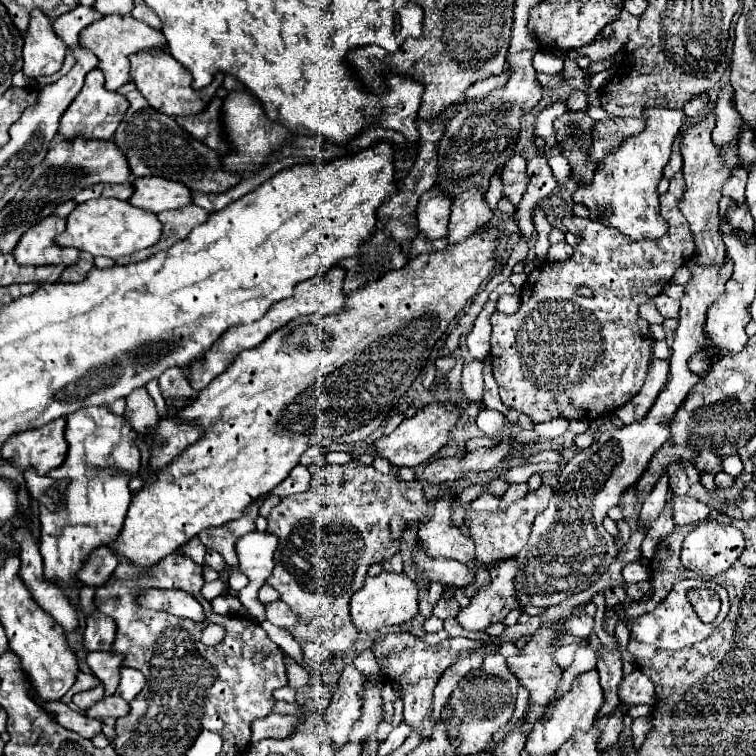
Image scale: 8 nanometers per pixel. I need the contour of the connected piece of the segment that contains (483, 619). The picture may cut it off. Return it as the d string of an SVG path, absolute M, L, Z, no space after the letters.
M507 558L489 566L491 582L483 584L469 598L469 604L459 610L457 622L465 630L483 630L493 622L501 622L501 618L505 618L511 610L521 608L515 590L515 574L515 558Z

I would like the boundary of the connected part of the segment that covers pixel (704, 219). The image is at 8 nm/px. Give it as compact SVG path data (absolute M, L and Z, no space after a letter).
M709 112L705 120L685 128L681 134L681 156L683 156L683 174L685 174L685 194L681 202L681 212L689 220L689 226L695 238L693 260L697 260L701 266L721 266L721 262L725 260L725 244L719 232L721 188L731 176L731 170L741 166L741 158L735 144L727 146L725 152L721 152L713 144L711 140L713 128L715 128L715 112Z

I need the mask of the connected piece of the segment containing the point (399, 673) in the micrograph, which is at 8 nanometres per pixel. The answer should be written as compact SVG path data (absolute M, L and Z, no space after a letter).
M389 634L383 640L377 641L370 646L375 652L377 658L389 658L389 666L385 666L385 670L389 670L389 682L397 684L397 688L403 694L403 718L405 722L421 732L421 742L429 742L431 734L435 726L435 720L431 718L431 704L433 704L433 688L437 686L437 680L441 678L443 670L447 670L455 658L455 654L459 650L475 650L477 654L491 654L495 650L495 646L485 648L481 638L469 640L469 638L447 638L437 646L429 646L425 642L421 642L419 638L411 636L411 634Z

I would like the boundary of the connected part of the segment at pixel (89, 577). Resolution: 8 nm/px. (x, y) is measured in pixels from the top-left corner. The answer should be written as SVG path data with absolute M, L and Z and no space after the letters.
M99 546L89 554L89 558L83 562L83 568L77 574L79 574L81 582L85 582L89 586L97 586L97 584L103 584L109 580L109 576L117 568L117 564L119 564L119 560L109 550L109 546Z

